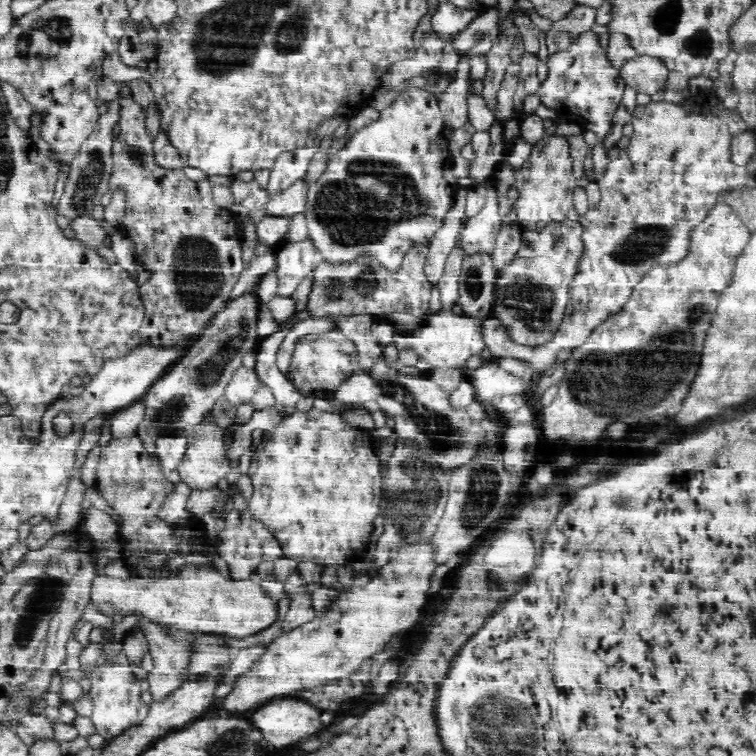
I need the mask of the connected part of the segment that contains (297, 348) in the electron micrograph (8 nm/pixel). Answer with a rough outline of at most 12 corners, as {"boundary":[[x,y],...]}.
{"boundary":[[334,328],[294,344],[287,377],[300,396],[329,399],[358,367]]}

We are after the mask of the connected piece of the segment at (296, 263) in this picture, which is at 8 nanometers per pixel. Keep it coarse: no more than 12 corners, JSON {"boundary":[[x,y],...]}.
{"boundary":[[310,236],[276,248],[278,294],[291,295],[314,270]]}

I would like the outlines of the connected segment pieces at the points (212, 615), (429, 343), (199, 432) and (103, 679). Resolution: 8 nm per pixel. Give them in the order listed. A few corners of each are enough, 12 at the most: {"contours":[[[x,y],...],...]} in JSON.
{"contours":[[[188,564],[176,576],[98,576],[113,619],[244,638],[276,603],[248,579]],[[446,310],[394,333],[396,352],[465,369],[485,354],[477,319]],[[196,424],[177,470],[193,489],[228,476],[224,428]],[[97,659],[91,721],[105,741],[138,725],[143,704],[131,664]]]}

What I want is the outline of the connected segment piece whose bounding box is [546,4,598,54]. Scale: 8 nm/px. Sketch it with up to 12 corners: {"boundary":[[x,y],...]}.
{"boundary":[[575,4],[553,21],[546,38],[549,53],[597,23],[598,9]]}

